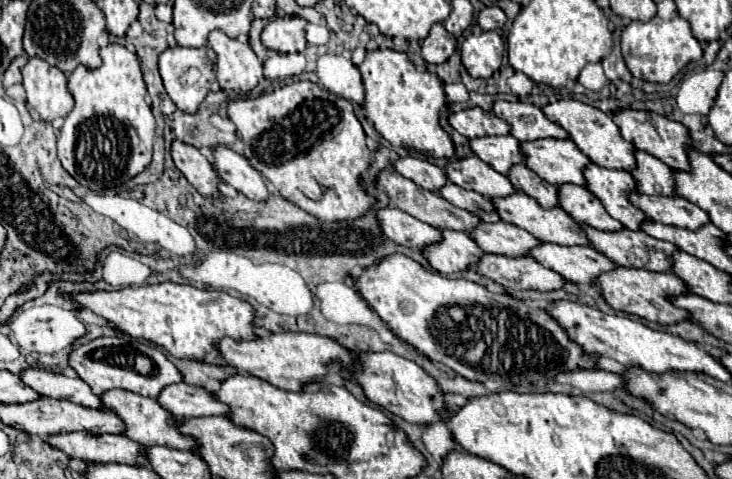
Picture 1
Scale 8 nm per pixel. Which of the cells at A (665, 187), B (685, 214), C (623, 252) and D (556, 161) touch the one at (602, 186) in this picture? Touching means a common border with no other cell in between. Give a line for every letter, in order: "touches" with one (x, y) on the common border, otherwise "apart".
A: touches (635, 180)
B: touches (638, 206)
C: touches (632, 230)
D: touches (583, 174)

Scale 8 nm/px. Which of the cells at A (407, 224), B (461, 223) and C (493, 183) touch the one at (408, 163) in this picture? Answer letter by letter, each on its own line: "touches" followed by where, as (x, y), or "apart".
A: apart
B: touches (415, 182)
C: touches (446, 174)

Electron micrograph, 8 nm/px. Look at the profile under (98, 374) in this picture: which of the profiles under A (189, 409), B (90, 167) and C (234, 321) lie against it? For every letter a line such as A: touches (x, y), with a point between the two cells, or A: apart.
A: touches (168, 386)
B: apart
C: touches (140, 339)

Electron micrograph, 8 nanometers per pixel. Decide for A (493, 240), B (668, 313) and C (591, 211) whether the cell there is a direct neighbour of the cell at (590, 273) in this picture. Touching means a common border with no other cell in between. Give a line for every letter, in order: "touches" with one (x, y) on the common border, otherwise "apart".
A: touches (533, 248)
B: touches (605, 272)
C: apart

